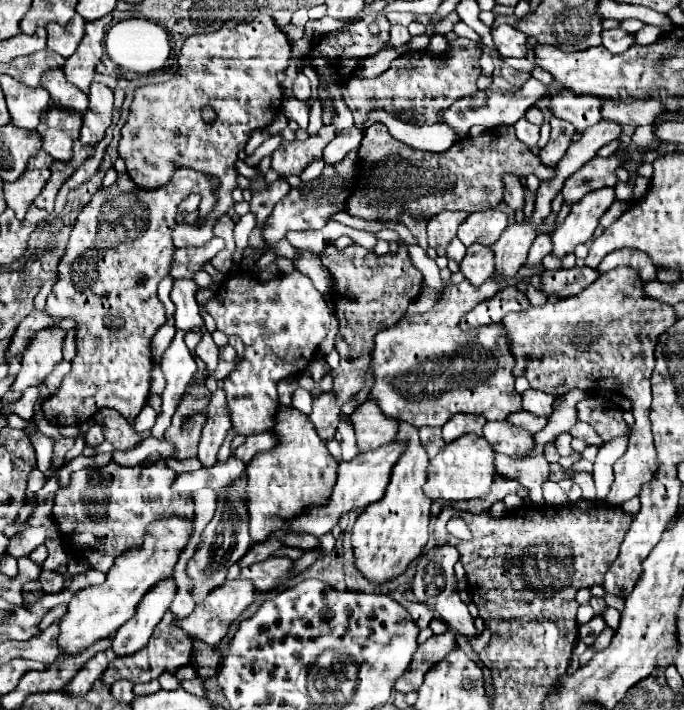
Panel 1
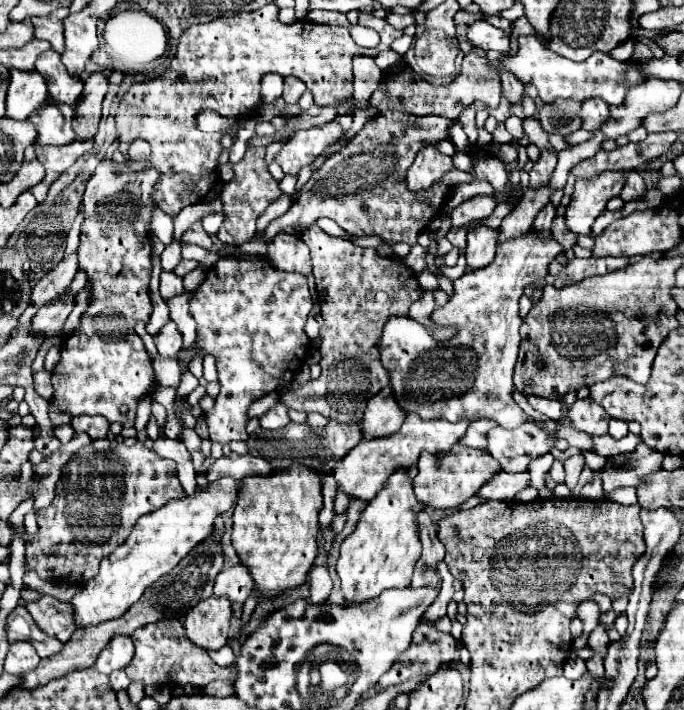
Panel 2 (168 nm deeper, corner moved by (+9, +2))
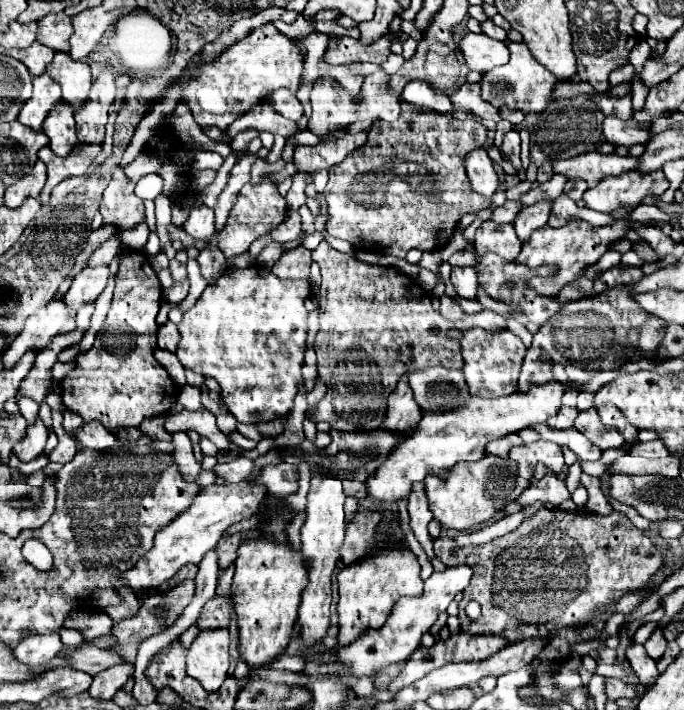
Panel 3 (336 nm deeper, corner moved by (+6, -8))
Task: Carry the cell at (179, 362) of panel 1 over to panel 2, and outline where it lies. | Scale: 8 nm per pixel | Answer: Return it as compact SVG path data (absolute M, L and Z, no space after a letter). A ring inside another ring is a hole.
M169 322L161 328L161 332L155 336L155 346L161 356L177 358L177 354L181 350L181 334L173 322Z

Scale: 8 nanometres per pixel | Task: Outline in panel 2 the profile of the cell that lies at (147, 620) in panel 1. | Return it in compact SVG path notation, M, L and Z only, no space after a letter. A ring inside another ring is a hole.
M113 636L105 650L101 650L101 656L97 658L95 668L103 674L111 674L113 670L121 670L129 664L133 658L133 638L131 636Z

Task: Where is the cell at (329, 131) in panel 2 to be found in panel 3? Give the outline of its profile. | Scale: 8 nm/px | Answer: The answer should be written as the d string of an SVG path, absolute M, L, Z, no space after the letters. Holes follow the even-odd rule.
M358 132L358 134L344 134L342 138L320 142L314 146L298 146L294 152L294 164L298 166L300 172L318 172L318 170L328 170L330 166L342 162L350 152L356 148L364 146L368 134Z

